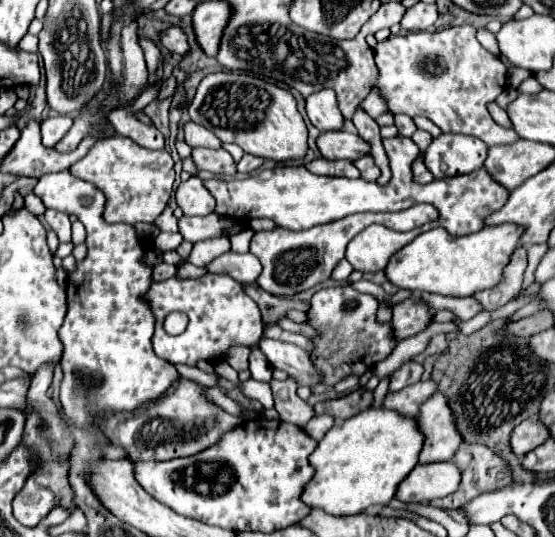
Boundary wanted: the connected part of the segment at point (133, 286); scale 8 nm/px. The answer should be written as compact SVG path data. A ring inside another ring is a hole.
M68 170L58 172L58 174L50 174L50 176L42 176L42 178L38 180L36 188L34 188L34 194L44 202L44 206L54 208L54 210L62 210L62 212L66 212L66 214L74 214L74 216L84 224L86 234L88 234L88 236L86 236L86 246L88 246L86 258L80 260L80 262L76 262L76 270L74 270L74 272L66 272L66 304L68 304L68 314L66 314L64 324L62 324L62 328L60 328L60 332L58 332L58 336L60 336L60 340L62 340L62 344L64 344L64 356L62 356L62 360L60 360L60 366L62 366L62 372L64 372L64 378L62 378L62 382L60 382L60 404L62 404L62 410L64 410L66 418L68 418L76 428L84 428L84 430L102 434L100 422L102 422L108 414L134 412L134 410L138 410L140 406L158 400L170 386L174 386L174 384L182 378L182 376L178 374L178 370L176 370L170 362L158 358L158 356L154 354L154 350L152 350L152 334L154 334L154 324L156 324L156 320L154 320L154 314L152 314L150 304L146 304L146 298L144 298L146 292L150 290L150 284L152 284L152 266L148 266L148 264L144 262L148 244L140 242L140 238L138 238L134 226L130 226L130 224L114 224L114 226L106 224L106 222L102 220L102 192L100 192L98 188L94 188L94 184L88 184L88 182L84 182L84 180L80 180L80 178L70 176Z

